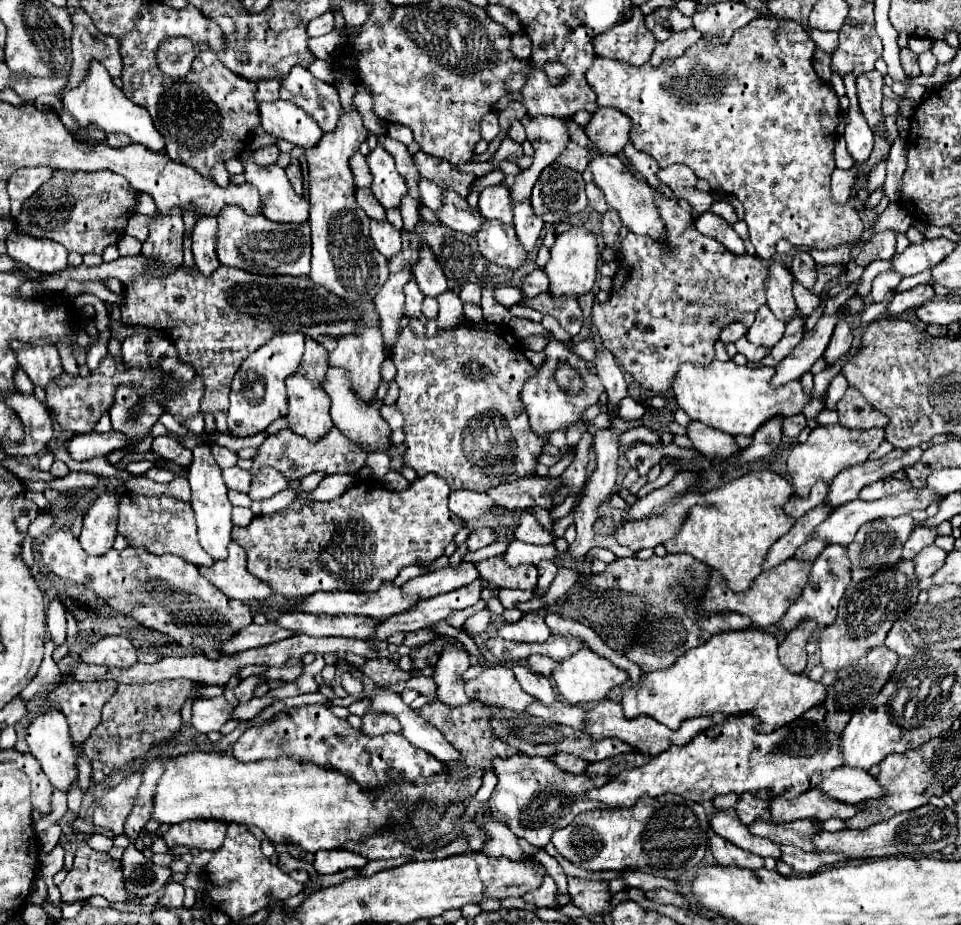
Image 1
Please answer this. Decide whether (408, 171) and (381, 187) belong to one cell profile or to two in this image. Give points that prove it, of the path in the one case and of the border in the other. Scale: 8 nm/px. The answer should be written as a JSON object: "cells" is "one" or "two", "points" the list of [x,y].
{"cells":"two","points":[[379,143],[394,157],[395,167],[398,169],[399,175],[402,176],[402,178],[406,181],[408,193]]}

